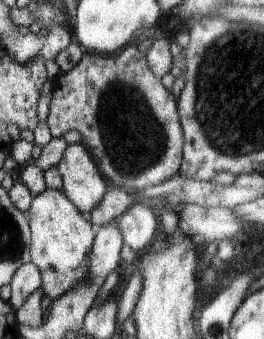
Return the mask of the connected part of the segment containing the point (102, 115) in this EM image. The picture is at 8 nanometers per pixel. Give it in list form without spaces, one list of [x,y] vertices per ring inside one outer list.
[[[134,42],[110,55],[96,55],[84,50],[74,68],[52,78],[52,98],[46,119],[51,137],[63,136],[72,129],[79,131],[101,175],[108,177],[115,187],[122,187],[130,193],[139,193],[174,177],[182,163],[183,129],[178,117],[177,100],[160,80],[152,73],[146,57]]]

